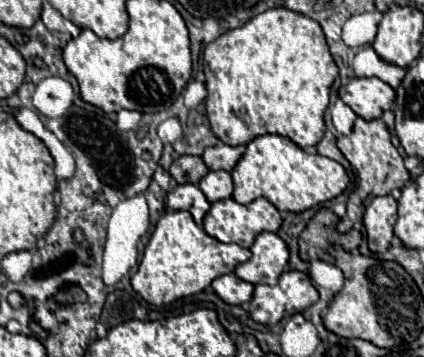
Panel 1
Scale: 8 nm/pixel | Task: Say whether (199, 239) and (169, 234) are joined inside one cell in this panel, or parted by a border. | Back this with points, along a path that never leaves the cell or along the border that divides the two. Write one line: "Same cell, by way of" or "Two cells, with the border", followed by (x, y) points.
Same cell, by way of (184, 242)

